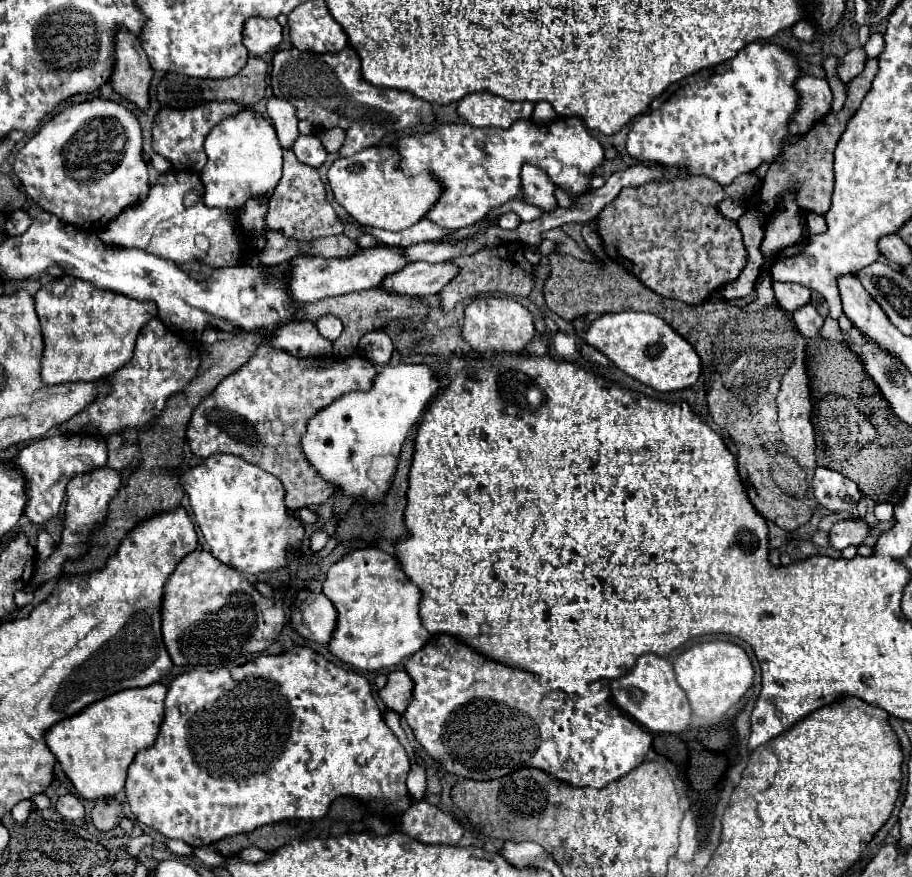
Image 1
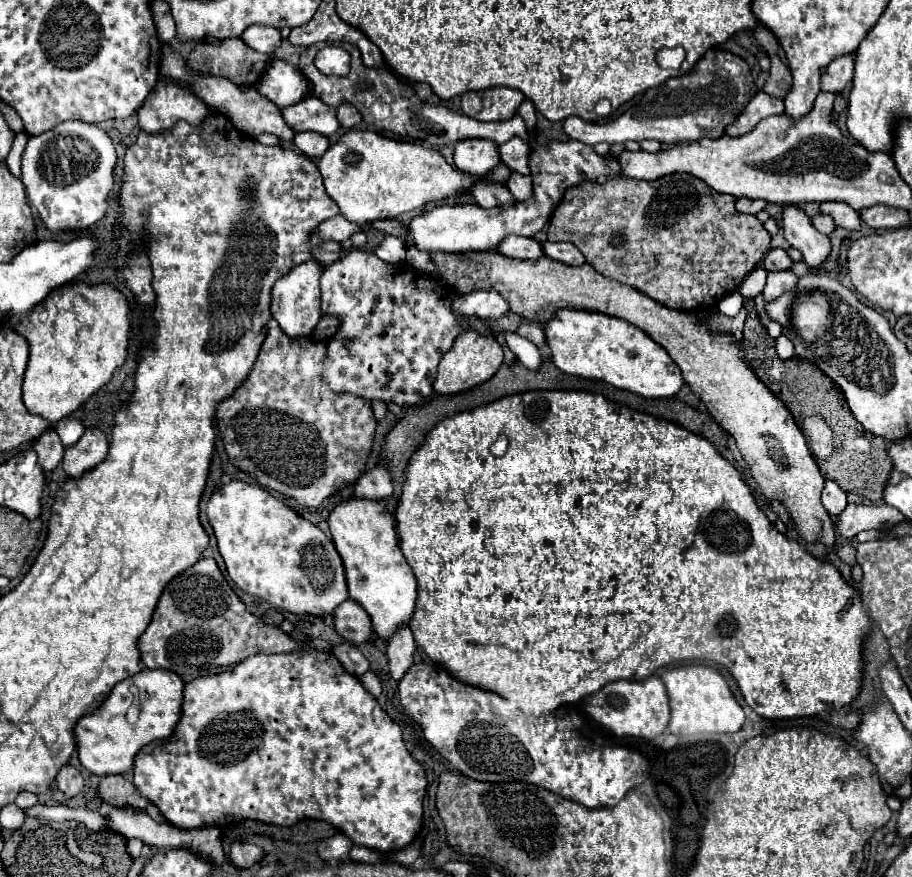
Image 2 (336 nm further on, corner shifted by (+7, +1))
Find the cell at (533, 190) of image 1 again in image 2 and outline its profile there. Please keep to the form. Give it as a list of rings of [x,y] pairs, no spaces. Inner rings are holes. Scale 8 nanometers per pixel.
[[[514,137],[510,139],[508,143],[500,145],[500,157],[502,157],[502,163],[506,163],[512,171],[516,173],[522,173],[522,175],[530,175],[530,145],[524,143],[520,137]]]

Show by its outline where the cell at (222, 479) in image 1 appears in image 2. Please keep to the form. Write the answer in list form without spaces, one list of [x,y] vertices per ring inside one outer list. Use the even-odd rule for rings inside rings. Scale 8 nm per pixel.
[[[230,481],[210,495],[206,515],[218,539],[218,551],[226,563],[228,575],[244,593],[256,595],[290,613],[314,615],[328,615],[336,605],[348,599],[344,567],[338,551],[334,549],[334,543],[328,541],[328,537],[316,525],[302,519],[294,509],[286,507],[266,489],[248,485],[244,481]]]

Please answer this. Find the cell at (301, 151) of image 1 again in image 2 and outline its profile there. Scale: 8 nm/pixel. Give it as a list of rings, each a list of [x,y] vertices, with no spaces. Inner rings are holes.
[[[302,131],[294,135],[294,145],[296,151],[302,153],[308,159],[318,159],[324,155],[324,151],[330,147],[328,137],[316,133],[316,131]]]

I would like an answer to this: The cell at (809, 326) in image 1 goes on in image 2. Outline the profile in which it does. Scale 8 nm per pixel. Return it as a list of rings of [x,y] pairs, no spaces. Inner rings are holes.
[[[792,271],[768,273],[768,281],[766,281],[762,295],[766,301],[772,301],[772,299],[780,297],[782,293],[786,293],[788,289],[796,289],[796,281],[798,281],[798,277]]]

